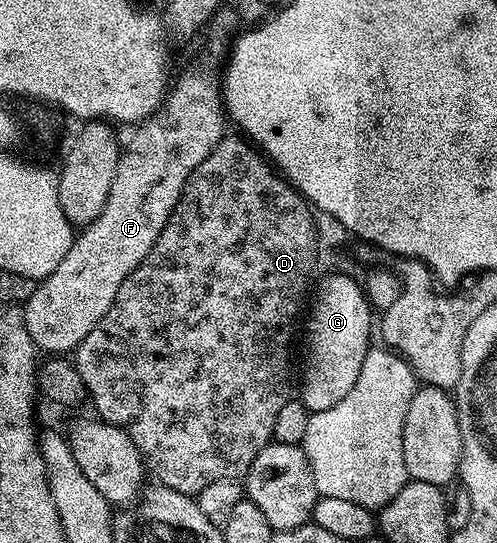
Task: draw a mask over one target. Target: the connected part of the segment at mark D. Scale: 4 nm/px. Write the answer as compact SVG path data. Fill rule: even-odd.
M234 135L224 136L223 140L217 143L217 147L205 159L205 163L201 163L201 167L197 167L197 171L193 171L191 178L185 183L181 199L177 203L174 213L167 221L167 226L161 231L161 235L157 239L157 243L153 243L153 247L149 251L149 255L145 255L145 259L135 270L129 275L129 279L125 279L125 283L121 283L121 291L117 291L117 299L113 299L113 303L109 307L109 311L105 311L105 315L97 327L93 327L93 331L89 331L89 335L85 335L85 339L81 339L81 343L73 350L73 364L76 371L81 375L81 379L87 388L87 395L90 404L95 404L95 409L100 418L108 421L110 425L116 425L119 429L129 435L129 439L133 439L133 443L139 449L140 455L143 457L143 464L148 470L155 472L155 481L158 484L167 486L168 489L185 493L188 495L198 495L202 489L209 487L209 483L217 483L221 479L239 479L246 474L248 467L253 463L253 459L257 459L257 455L266 445L272 444L273 441L273 422L277 420L277 411L281 411L281 407L289 399L287 393L287 360L291 357L291 324L295 321L295 316L299 313L299 304L303 301L303 296L307 293L307 280L311 277L311 272L315 269L315 249L317 250L317 242L315 239L315 218L313 216L312 206L301 194L293 188L293 186L280 175L275 166L251 144L250 141L242 136Z

